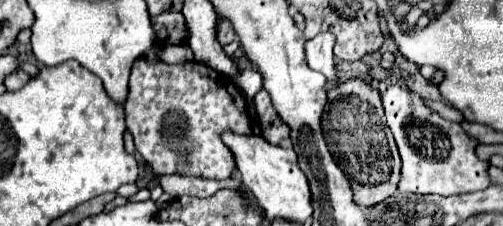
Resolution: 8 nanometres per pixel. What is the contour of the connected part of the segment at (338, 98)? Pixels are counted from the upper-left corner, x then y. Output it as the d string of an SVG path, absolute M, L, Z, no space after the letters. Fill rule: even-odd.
M349 78L329 92L329 104L325 116L329 118L325 124L325 138L329 150L333 152L335 162L345 172L353 188L355 204L371 208L393 196L399 182L401 160L395 140L385 124L379 92L361 78ZM351 98L363 98L363 100L351 102Z

